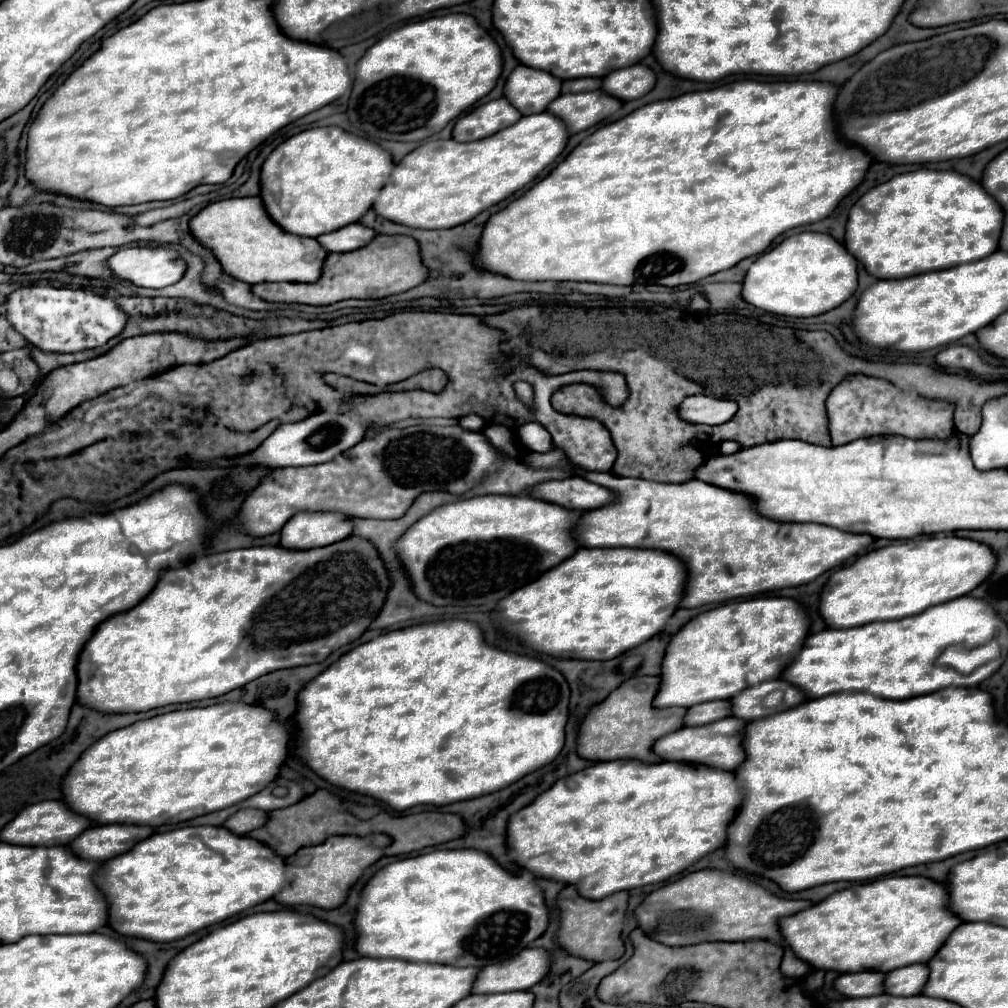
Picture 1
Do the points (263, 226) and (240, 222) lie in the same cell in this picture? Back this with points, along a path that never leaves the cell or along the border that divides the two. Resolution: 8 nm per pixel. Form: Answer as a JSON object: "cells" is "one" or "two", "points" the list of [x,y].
{"cells":"one","points":[[253,232]]}

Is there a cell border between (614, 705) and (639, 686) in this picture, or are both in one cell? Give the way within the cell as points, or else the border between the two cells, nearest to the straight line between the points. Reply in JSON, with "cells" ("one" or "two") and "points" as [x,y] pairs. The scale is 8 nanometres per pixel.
{"cells":"one","points":[[615,701]]}

